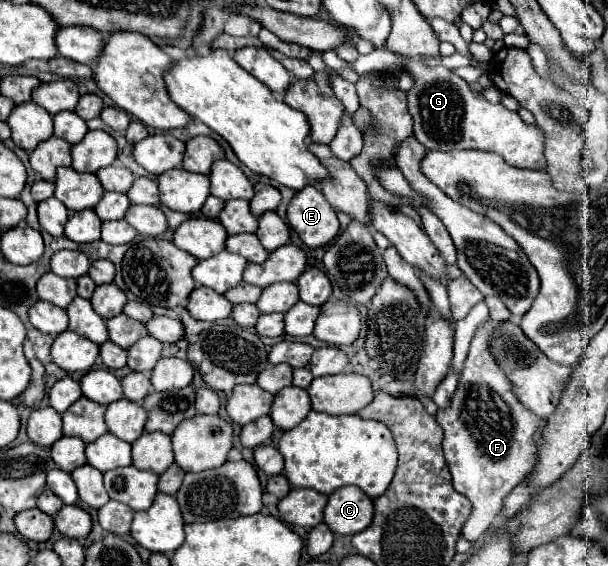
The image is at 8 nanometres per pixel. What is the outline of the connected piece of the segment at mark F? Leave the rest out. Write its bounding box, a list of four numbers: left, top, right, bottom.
[436,323,544,543]

